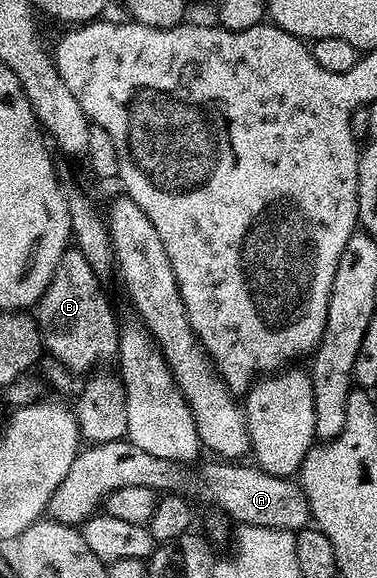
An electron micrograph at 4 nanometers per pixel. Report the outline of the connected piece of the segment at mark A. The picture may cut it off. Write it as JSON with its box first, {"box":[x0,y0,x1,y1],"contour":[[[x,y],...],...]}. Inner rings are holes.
{"box":[50,438,312,533],"contour":[[[126,438],[84,446],[73,465],[69,465],[69,473],[65,473],[65,479],[61,485],[57,485],[51,497],[50,518],[59,523],[82,525],[100,510],[109,493],[125,489],[125,485],[145,485],[156,493],[171,493],[183,489],[179,487],[187,483],[188,489],[197,498],[212,503],[216,512],[226,515],[228,520],[239,525],[265,526],[298,533],[312,522],[307,498],[298,482],[270,475],[254,465],[239,467],[243,465],[235,461],[211,462],[215,463],[196,466],[196,471],[191,472],[191,469],[184,470],[180,464],[153,457],[145,453],[145,449],[137,449],[137,445]]]}

